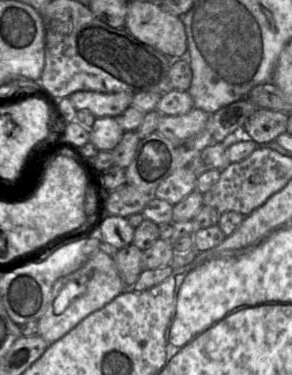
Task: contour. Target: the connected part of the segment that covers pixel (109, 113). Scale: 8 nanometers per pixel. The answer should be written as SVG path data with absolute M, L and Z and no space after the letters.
M77 91L68 98L76 110L88 110L96 118L116 117L131 106L133 93Z

